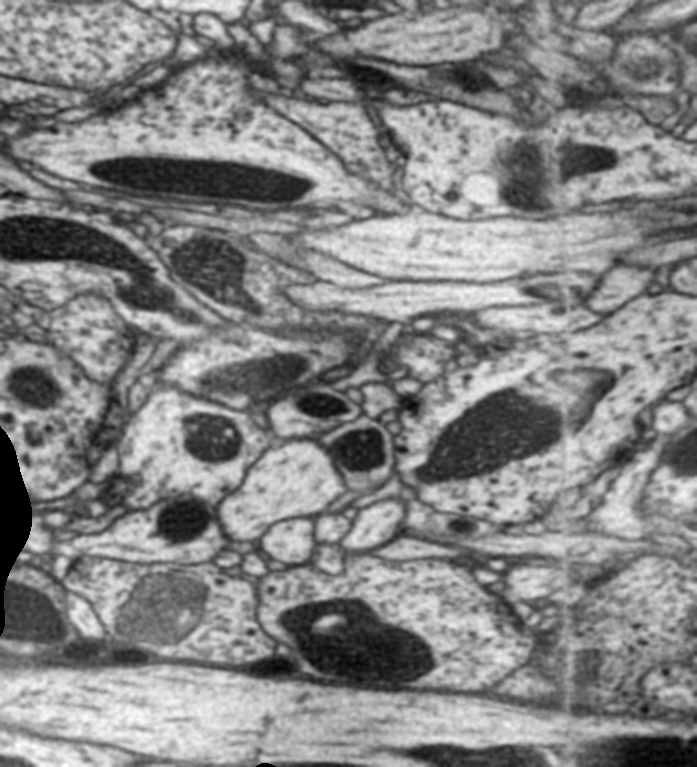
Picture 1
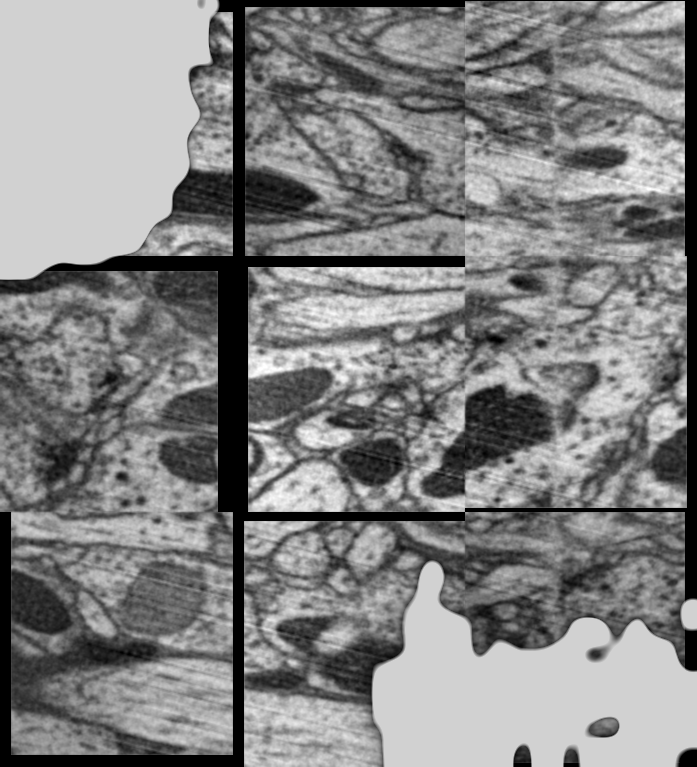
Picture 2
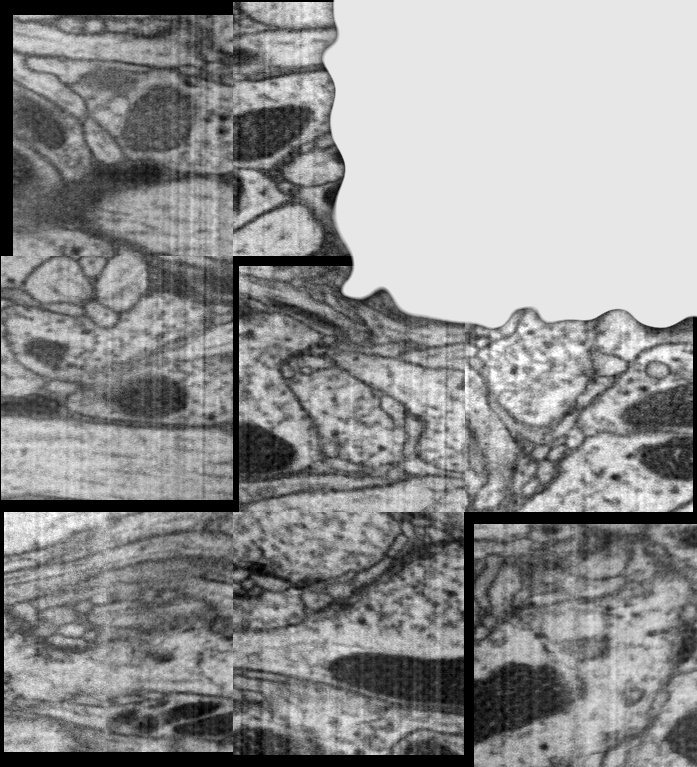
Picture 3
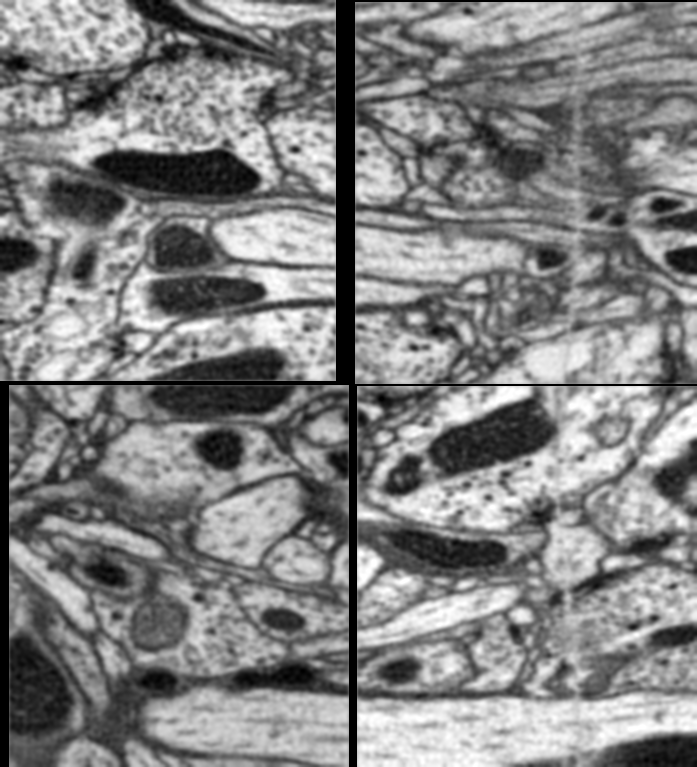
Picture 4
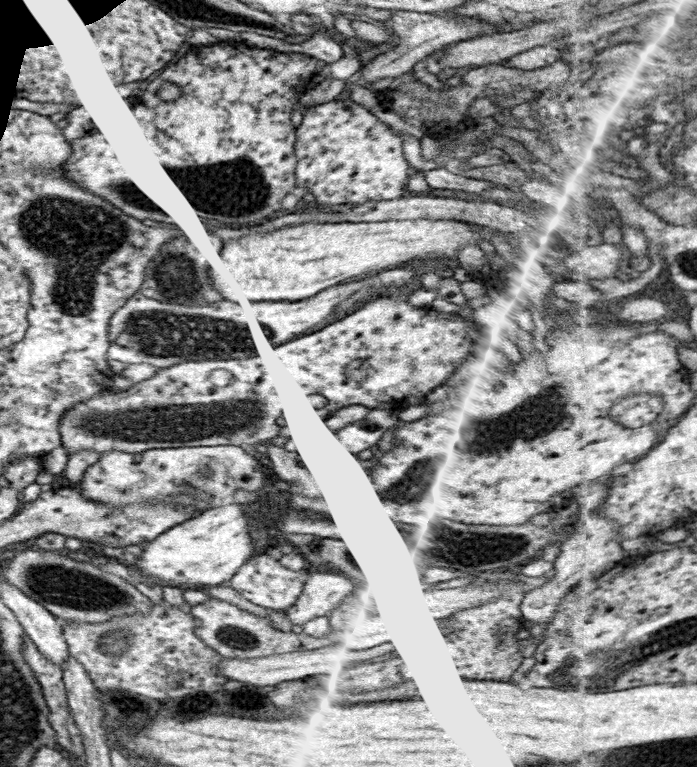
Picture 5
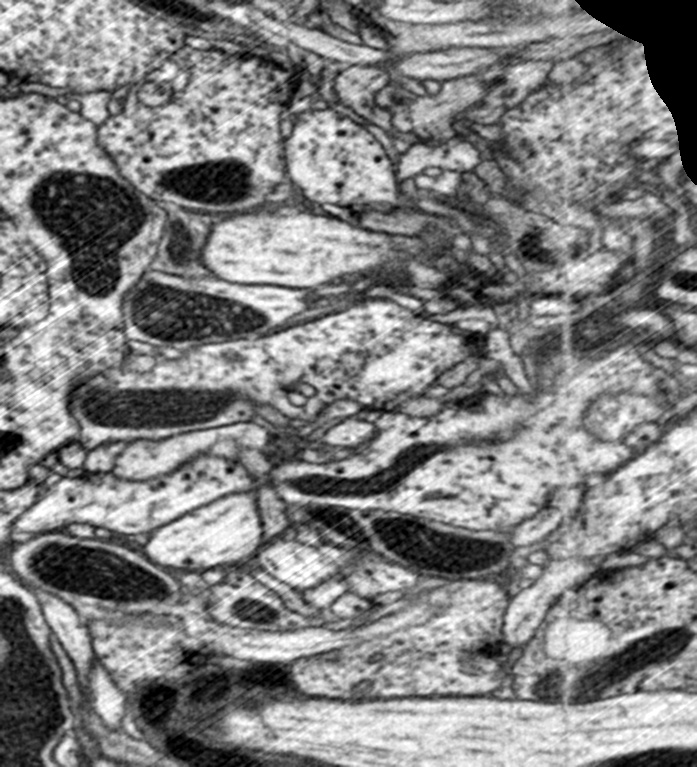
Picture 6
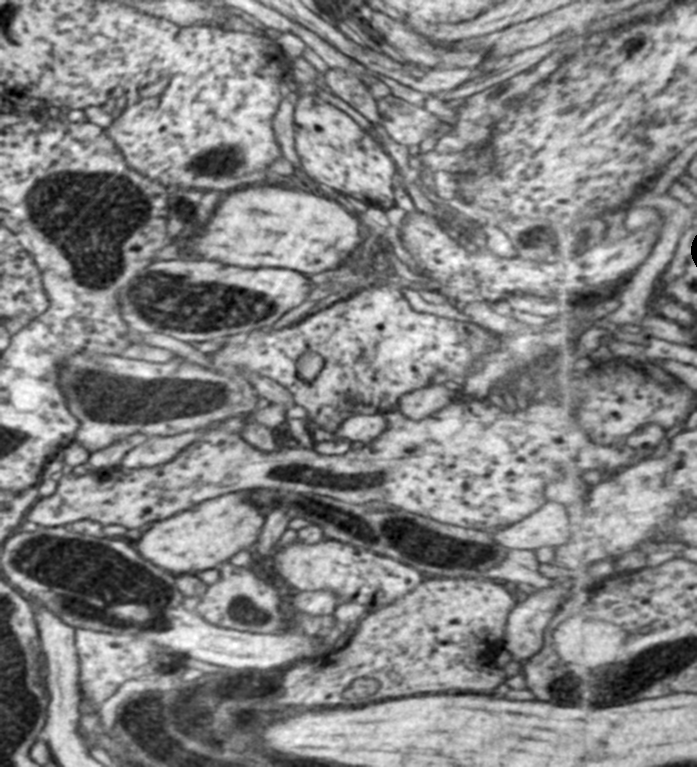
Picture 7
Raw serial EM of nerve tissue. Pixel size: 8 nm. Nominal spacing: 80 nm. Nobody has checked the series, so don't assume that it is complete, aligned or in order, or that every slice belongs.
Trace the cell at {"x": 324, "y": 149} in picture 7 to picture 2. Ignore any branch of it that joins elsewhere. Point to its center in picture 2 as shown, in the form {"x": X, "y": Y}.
{"x": 349, "y": 143}

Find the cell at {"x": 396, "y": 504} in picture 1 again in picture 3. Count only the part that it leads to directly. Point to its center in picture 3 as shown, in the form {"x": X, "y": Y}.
{"x": 123, "y": 281}

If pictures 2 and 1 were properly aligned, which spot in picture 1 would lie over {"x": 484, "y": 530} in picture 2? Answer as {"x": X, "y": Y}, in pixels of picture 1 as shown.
{"x": 497, "y": 534}

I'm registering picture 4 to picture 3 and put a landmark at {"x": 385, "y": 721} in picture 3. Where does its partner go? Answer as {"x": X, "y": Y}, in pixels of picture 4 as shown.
{"x": 141, "y": 214}

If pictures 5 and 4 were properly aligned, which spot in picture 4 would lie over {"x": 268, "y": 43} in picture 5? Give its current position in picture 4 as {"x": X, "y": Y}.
{"x": 232, "y": 55}

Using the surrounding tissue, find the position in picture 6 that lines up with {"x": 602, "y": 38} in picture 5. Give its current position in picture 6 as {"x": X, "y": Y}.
{"x": 596, "y": 53}

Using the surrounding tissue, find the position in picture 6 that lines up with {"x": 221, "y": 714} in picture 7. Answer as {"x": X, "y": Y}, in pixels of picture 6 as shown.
{"x": 230, "y": 706}

